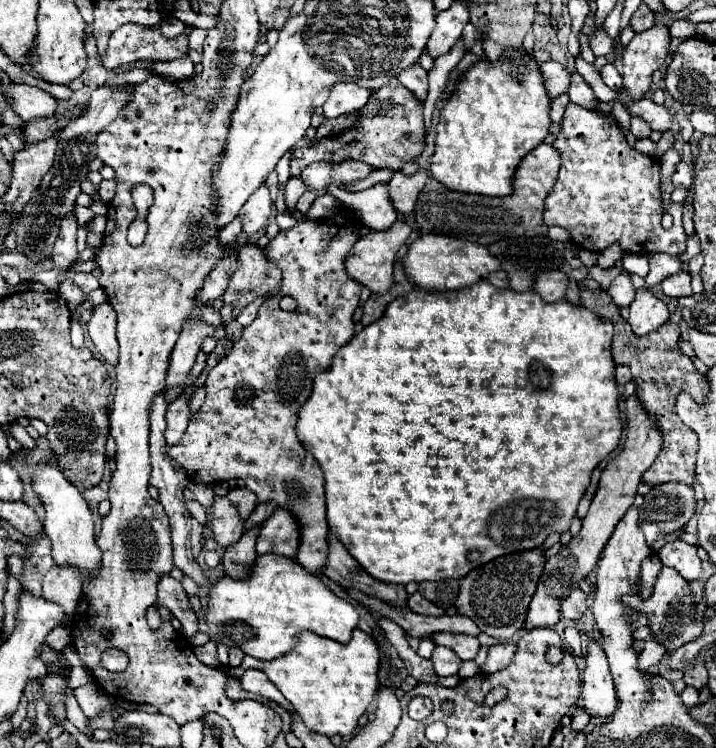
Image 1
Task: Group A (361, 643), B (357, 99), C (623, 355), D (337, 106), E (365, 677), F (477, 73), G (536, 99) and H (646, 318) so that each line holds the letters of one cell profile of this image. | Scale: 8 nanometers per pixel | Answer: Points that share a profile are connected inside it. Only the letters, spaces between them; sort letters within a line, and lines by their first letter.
A E
B D
C
F G
H

